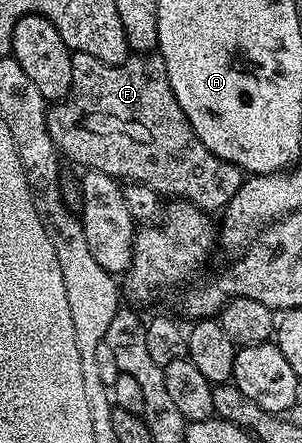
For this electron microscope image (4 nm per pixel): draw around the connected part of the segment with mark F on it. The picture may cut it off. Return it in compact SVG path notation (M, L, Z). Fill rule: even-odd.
M77 52L71 53L70 59L72 60L72 88L70 89L70 93L61 102L53 103L46 112L48 132L56 144L59 155L63 159L71 158L75 163L70 162L75 167L82 166L81 168L85 168L86 170L104 172L108 176L119 180L136 182L140 186L147 186L167 199L191 202L196 208L207 212L215 212L214 210L221 211L228 204L228 200L232 200L232 196L236 196L236 188L240 188L240 184L244 181L243 171L239 170L237 166L233 166L230 162L224 161L220 156L216 156L202 143L200 136L196 136L196 132L192 128L188 116L184 116L184 112L172 92L172 84L168 80L168 72L166 71L166 65L161 54L151 52L141 56L130 56L127 57L125 62L121 62L115 66L96 60L96 56L88 56L87 54L79 54Z

